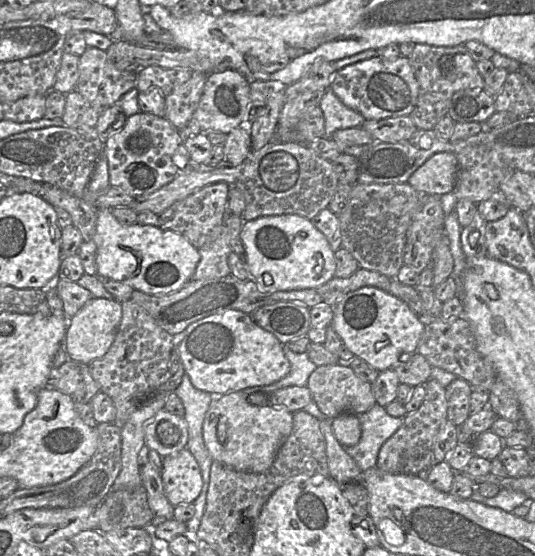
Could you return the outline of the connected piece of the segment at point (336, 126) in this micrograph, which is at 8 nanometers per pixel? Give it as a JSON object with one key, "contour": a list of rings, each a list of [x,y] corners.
{"contour":[[[330,89],[326,90],[319,107],[324,115],[325,138],[331,138],[339,129],[361,127],[365,121],[360,113],[344,105]]]}

